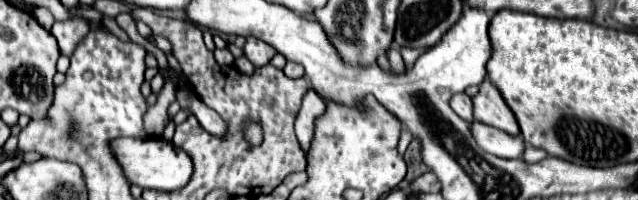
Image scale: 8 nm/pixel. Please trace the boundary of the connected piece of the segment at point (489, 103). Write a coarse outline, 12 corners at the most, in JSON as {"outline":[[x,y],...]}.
{"outline":[[490,80],[472,98],[474,120],[520,134],[514,114]]}

